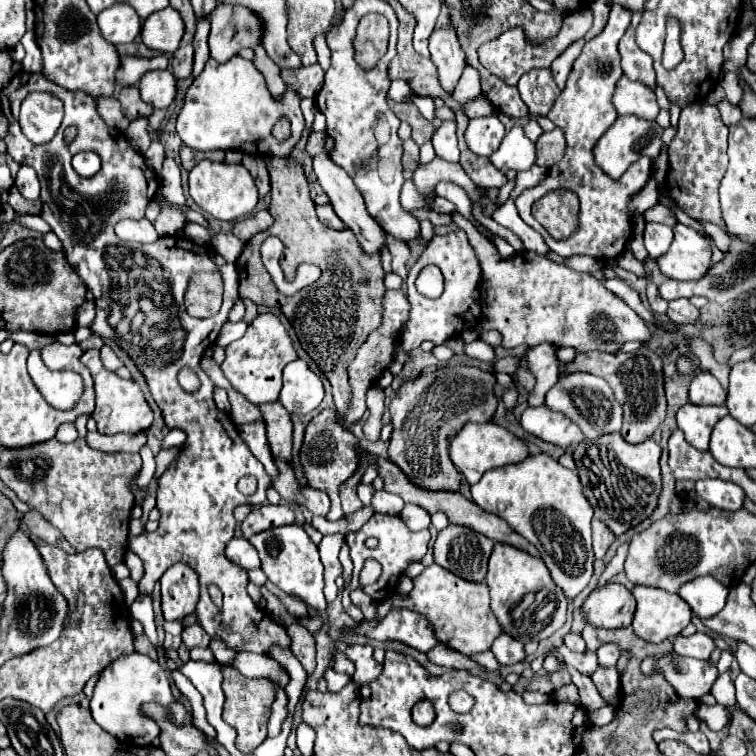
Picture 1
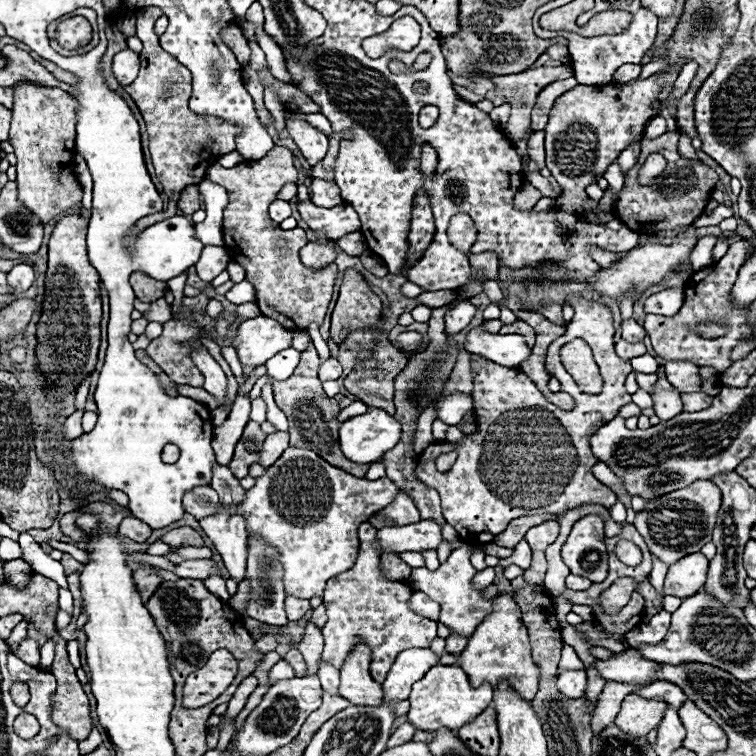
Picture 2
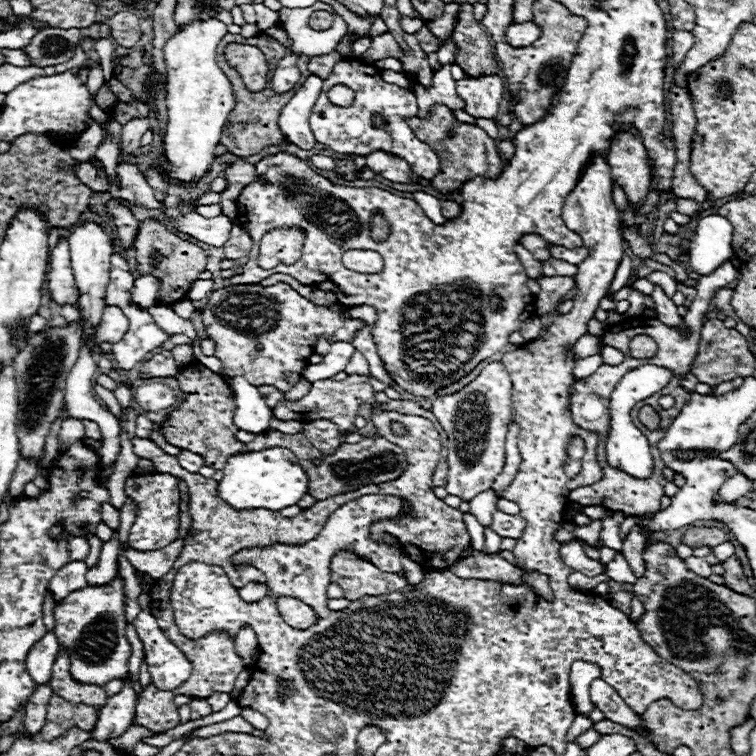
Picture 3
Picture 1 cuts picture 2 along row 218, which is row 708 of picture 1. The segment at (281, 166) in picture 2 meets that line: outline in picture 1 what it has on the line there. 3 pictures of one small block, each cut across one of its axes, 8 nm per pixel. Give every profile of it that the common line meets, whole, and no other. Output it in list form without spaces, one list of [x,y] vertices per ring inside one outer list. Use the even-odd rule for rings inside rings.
[[[220,664],[222,676],[224,676],[224,720],[236,728],[236,748],[240,752],[252,752],[266,740],[266,726],[270,718],[270,706],[276,700],[276,684],[270,678],[246,678],[242,676],[234,666]]]

